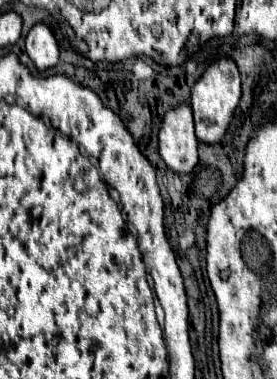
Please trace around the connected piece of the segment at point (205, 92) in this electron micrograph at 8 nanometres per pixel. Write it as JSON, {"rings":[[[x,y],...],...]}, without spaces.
{"rings":[[[217,57],[213,59],[203,75],[191,87],[191,109],[195,115],[195,135],[205,143],[217,143],[227,133],[231,117],[241,99],[241,79],[237,65],[231,57]]]}

